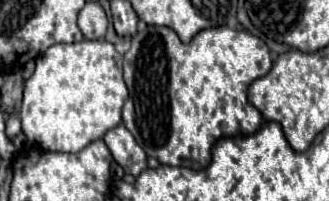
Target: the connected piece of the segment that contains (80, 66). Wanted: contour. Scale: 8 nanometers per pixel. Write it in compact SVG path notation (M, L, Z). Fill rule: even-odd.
M84 39L84 41L78 41L78 43L56 43L52 47L46 49L46 53L42 53L38 59L36 59L36 69L32 73L32 77L26 81L24 85L24 99L22 99L22 109L20 109L20 119L22 119L22 131L26 135L26 139L34 145L34 147L42 147L44 151L64 151L64 153L78 153L82 151L88 143L92 143L94 139L102 139L106 131L110 131L110 127L116 127L122 117L122 105L128 97L128 89L124 85L124 79L122 79L122 55L114 49L112 43L108 41L90 41L90 39Z

